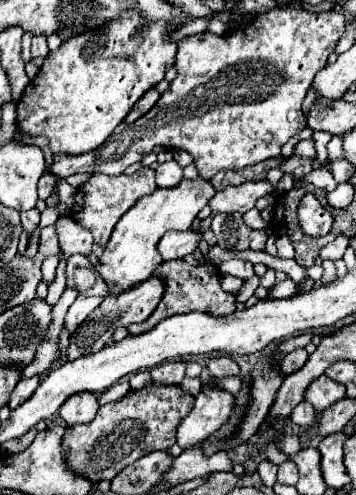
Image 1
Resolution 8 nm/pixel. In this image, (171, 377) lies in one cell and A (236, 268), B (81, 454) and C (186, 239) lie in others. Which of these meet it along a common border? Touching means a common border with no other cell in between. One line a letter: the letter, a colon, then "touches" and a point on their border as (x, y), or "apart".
A: apart
B: touches (165, 384)
C: apart

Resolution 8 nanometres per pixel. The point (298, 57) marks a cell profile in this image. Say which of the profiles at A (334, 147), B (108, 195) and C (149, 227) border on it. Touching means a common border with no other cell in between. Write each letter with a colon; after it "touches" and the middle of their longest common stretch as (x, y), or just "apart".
A: apart
B: touches (107, 174)
C: touches (204, 178)

